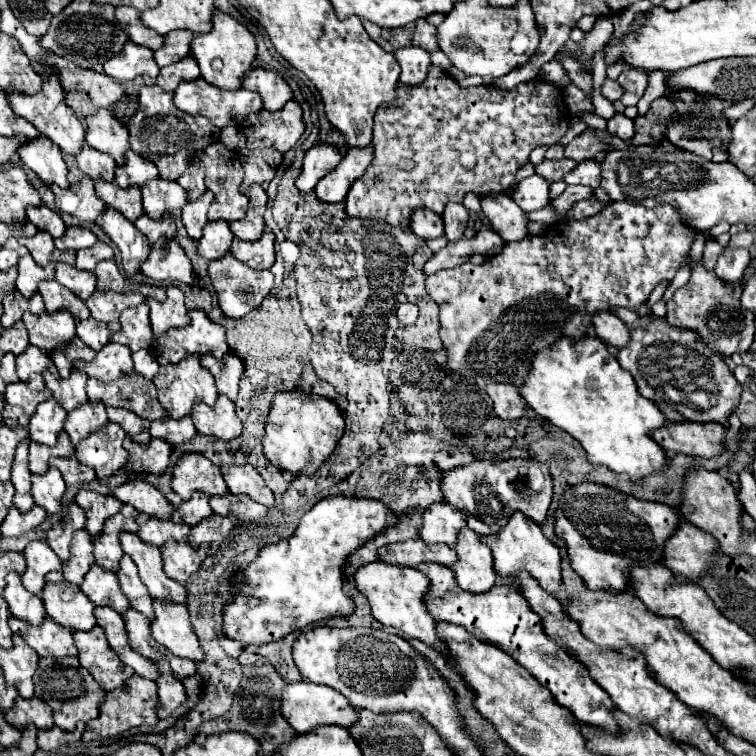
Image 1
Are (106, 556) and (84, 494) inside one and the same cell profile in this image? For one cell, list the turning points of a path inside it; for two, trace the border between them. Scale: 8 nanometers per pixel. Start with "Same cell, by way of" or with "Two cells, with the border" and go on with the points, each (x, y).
Two cells, with the border (91, 537), (99, 536), (102, 533), (104, 522), (110, 516), (115, 516), (118, 512), (121, 512)

